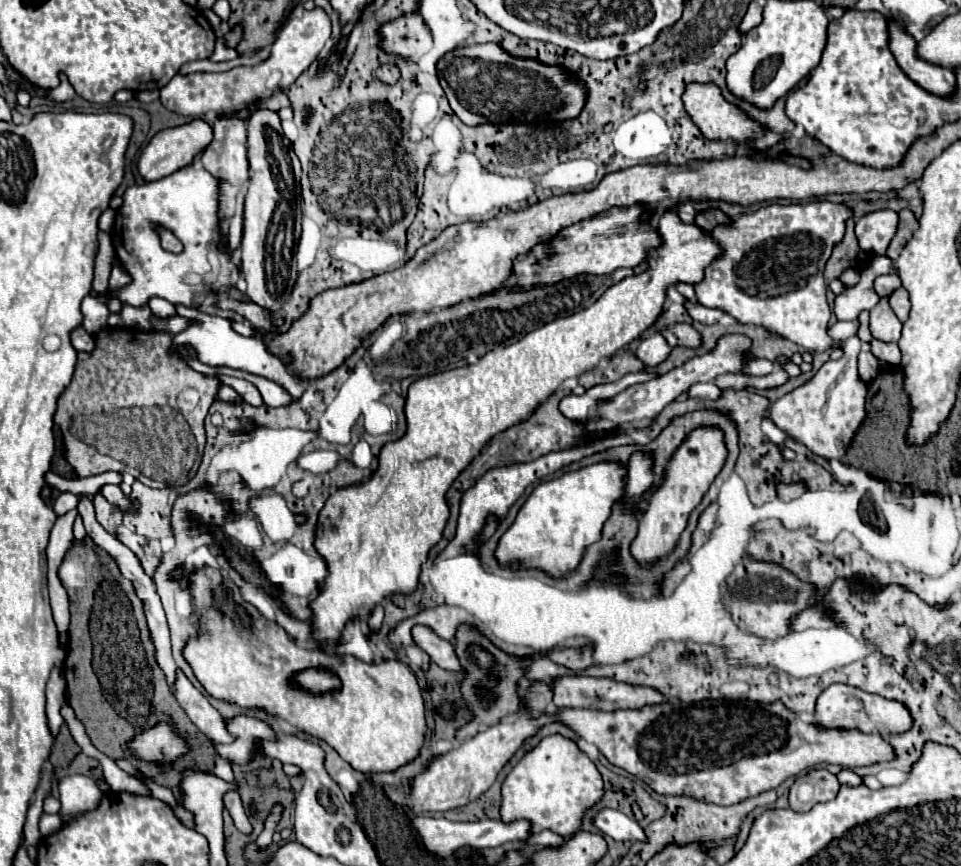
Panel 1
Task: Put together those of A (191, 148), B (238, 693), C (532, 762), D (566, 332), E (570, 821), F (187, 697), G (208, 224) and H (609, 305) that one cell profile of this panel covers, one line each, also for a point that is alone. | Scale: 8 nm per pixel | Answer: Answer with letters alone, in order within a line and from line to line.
A
B
C E
D H
F
G

